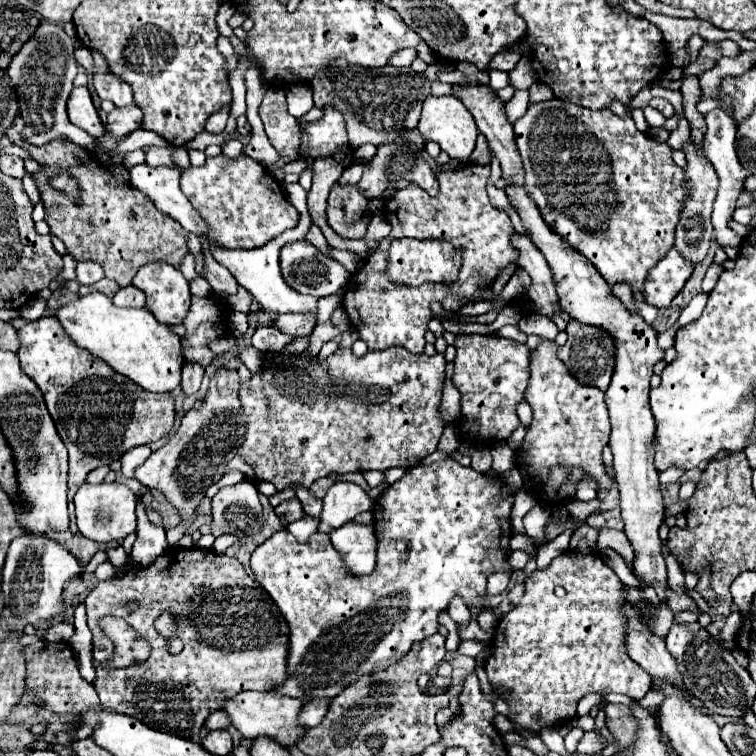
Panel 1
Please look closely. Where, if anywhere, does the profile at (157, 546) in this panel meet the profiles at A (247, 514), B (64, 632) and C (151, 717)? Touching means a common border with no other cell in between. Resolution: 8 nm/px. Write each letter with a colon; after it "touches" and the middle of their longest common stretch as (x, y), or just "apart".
A: apart
B: apart
C: touches (154, 561)

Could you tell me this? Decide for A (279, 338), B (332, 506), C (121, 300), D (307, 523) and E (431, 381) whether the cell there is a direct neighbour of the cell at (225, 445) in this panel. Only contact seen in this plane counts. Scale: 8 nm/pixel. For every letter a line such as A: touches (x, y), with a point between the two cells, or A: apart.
A: apart
B: apart
C: apart
D: apart
E: touches (245, 426)

